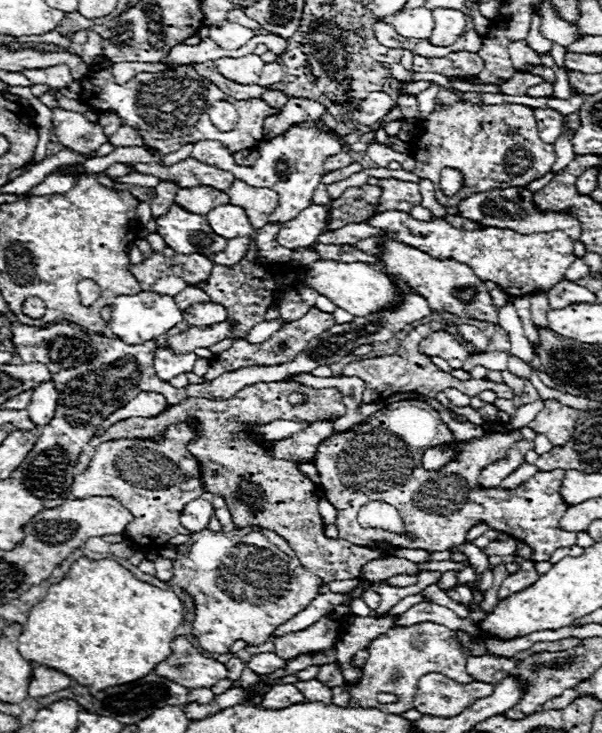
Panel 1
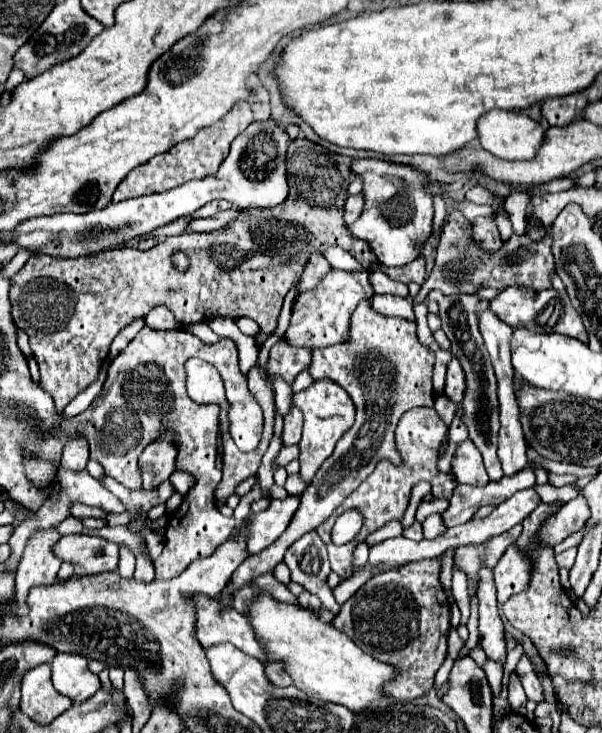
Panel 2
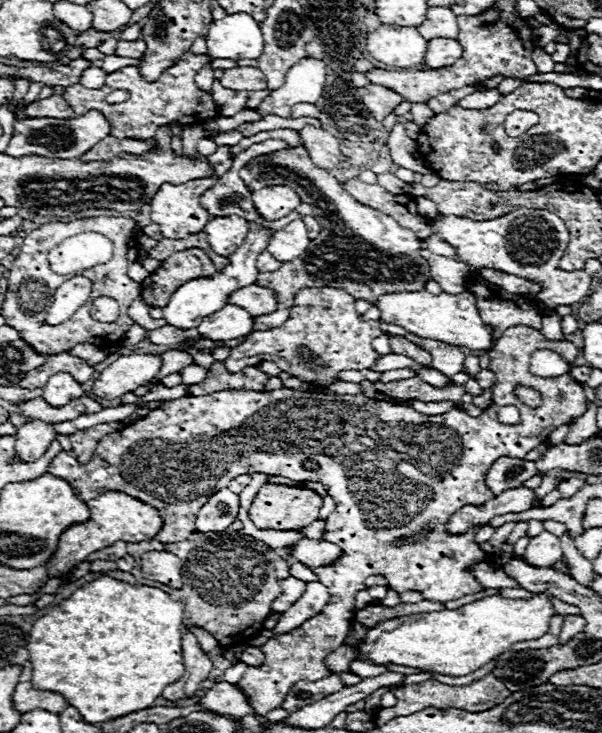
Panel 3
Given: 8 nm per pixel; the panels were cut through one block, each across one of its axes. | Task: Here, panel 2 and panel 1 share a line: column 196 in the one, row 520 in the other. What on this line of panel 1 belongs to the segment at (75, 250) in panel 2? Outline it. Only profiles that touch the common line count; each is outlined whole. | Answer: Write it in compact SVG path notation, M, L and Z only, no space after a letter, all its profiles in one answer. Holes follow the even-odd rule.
M200 498L200 502L186 504L186 508L180 514L180 524L184 528L188 528L190 532L200 532L200 530L204 530L208 526L212 516L214 516L212 504L208 500Z

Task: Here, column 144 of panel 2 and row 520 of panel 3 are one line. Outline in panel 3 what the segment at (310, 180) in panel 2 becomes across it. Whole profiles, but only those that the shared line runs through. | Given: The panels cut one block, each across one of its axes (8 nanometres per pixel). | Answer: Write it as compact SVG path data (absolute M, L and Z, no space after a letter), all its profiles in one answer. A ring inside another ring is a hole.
M264 484L252 506L250 506L250 520L260 530L298 530L314 520L318 520L318 510L322 506L322 498L308 490L308 488L294 488L294 486L282 486L282 484Z

